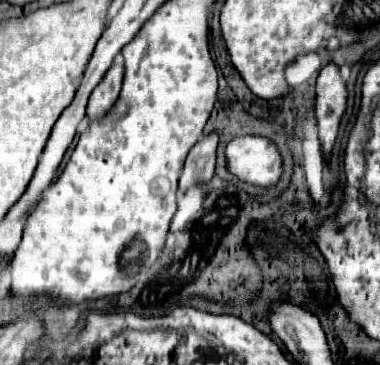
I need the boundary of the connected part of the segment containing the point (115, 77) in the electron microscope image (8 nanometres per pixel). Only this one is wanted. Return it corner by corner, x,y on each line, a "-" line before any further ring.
113,64
107,70
107,74
103,76
103,80
99,82
99,86
91,92
91,98
87,104
87,118
89,120
101,118
115,104
119,90
121,90
121,82
123,82
123,66

